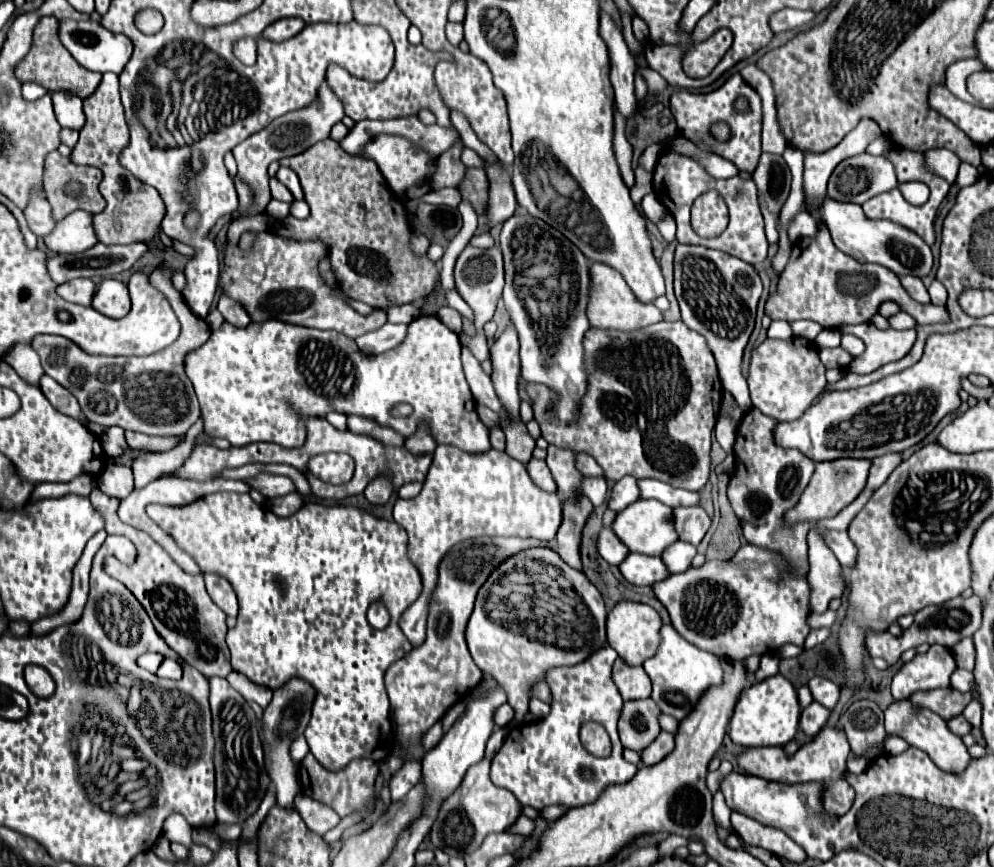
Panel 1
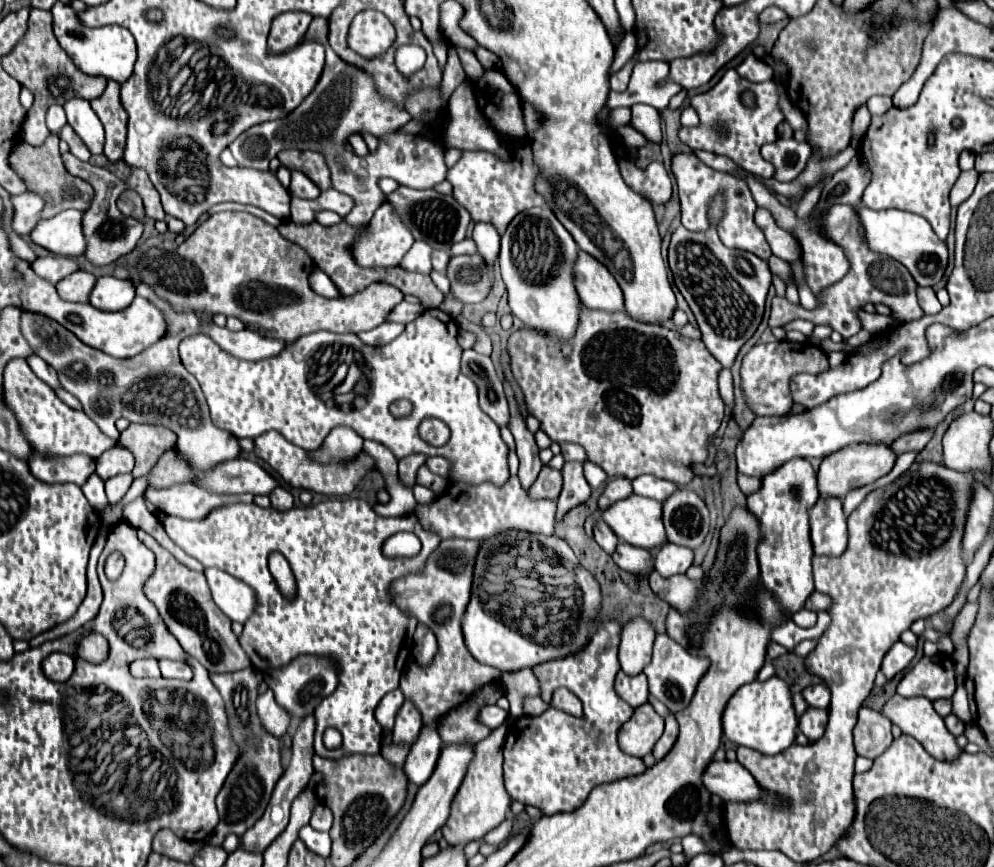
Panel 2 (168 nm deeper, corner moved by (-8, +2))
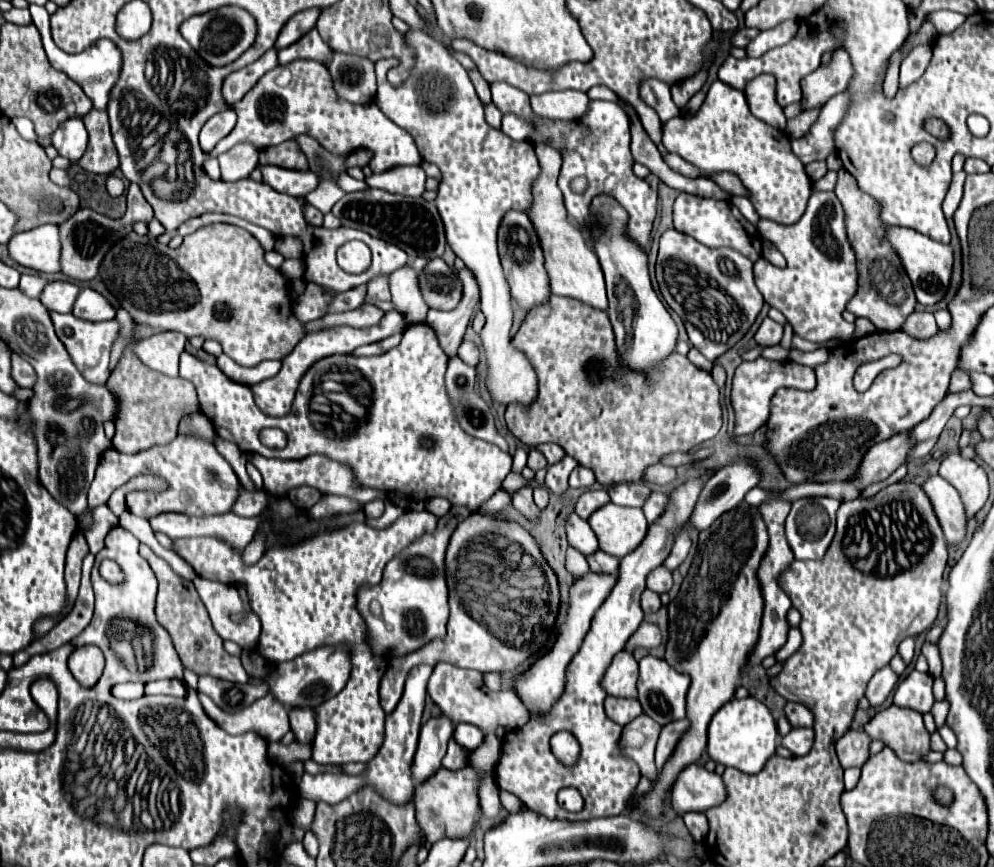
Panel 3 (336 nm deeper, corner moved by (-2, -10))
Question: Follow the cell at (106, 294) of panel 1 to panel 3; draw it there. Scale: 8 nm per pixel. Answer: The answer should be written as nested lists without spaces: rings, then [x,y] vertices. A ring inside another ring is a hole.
[[[85,288],[79,292],[71,314],[77,318],[91,320],[91,322],[101,322],[101,320],[113,320],[115,308],[99,292]]]

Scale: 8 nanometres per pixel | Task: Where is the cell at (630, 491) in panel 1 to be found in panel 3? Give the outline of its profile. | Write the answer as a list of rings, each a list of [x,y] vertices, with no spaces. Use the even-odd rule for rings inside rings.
[[[605,488],[589,490],[589,492],[579,496],[579,500],[575,504],[575,514],[579,514],[583,520],[587,520],[597,508],[601,508],[607,502],[609,502],[609,494],[607,494]]]

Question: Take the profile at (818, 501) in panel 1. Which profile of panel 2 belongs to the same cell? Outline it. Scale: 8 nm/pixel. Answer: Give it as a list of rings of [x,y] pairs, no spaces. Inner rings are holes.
[[[861,444],[855,448],[843,448],[843,452],[837,452],[835,456],[827,456],[823,458],[821,466],[819,466],[819,496],[823,500],[827,498],[845,498],[851,490],[861,488],[865,484],[871,484],[875,480],[879,480],[881,476],[889,474],[891,468],[895,464],[895,454],[891,452],[889,446],[869,446],[869,444]]]

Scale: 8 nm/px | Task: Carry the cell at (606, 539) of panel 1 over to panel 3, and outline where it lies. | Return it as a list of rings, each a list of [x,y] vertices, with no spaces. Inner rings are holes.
[[[569,514],[565,530],[567,530],[567,542],[569,542],[569,546],[579,550],[581,554],[589,554],[589,552],[599,550],[595,532],[587,524],[587,520],[581,520],[577,514]]]

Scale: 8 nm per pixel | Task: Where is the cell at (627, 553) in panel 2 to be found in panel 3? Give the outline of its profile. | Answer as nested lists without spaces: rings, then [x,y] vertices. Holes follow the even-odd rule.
[[[597,550],[593,554],[587,554],[587,564],[593,572],[601,572],[601,574],[615,574],[619,570],[619,560]]]

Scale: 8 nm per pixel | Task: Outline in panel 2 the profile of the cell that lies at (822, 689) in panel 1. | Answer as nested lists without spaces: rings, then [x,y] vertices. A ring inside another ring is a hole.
[[[815,684],[815,686],[807,686],[803,690],[803,696],[805,700],[809,702],[809,706],[815,706],[815,708],[829,708],[829,702],[831,702],[831,692],[825,684]]]

